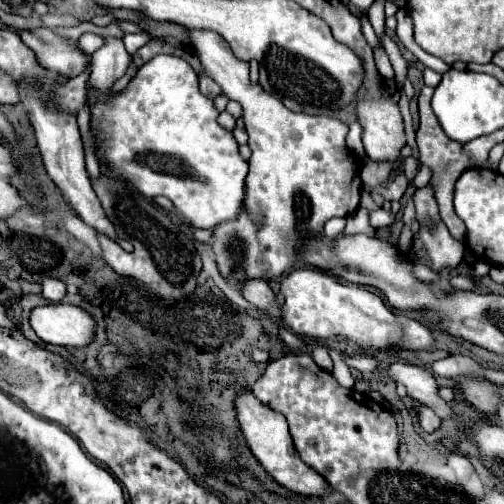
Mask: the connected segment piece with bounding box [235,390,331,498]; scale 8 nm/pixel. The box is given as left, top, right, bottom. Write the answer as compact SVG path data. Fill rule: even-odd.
M239 390L237 398L235 398L235 408L237 408L237 420L239 426L247 438L247 444L251 448L251 452L257 456L257 460L263 464L263 468L287 490L301 494L301 496L329 496L329 486L323 480L323 476L319 476L319 472L315 472L311 466L303 464L299 460L299 454L295 452L293 440L289 436L289 428L287 428L287 420L283 414L271 410L269 406L265 406L263 402L259 402L255 398L255 394L251 390Z

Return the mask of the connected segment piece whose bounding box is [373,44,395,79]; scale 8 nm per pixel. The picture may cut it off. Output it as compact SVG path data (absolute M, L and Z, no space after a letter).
M382 44L373 50L374 60L380 75L385 79L393 79L395 73Z

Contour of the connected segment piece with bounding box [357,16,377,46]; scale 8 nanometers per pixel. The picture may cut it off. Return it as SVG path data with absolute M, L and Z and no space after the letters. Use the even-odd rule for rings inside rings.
M357 16L357 18L359 18L359 22L361 22L361 30L363 30L363 36L367 38L367 42L369 42L371 46L377 46L377 36L375 36L371 24L369 24L369 18L367 18L367 16Z

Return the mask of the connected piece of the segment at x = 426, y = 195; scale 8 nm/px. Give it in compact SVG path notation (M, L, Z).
M427 184L423 188L417 188L413 194L416 219L419 222L419 234L417 238L423 244L423 250L431 262L431 268L435 272L441 272L443 268L457 268L457 264L465 256L465 244L455 240L443 220L437 212L437 202L433 196L433 186Z

